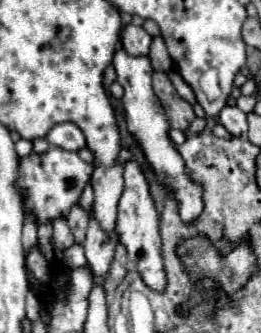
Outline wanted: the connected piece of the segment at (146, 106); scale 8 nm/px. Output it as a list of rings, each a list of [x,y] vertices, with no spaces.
[[[117,50],[115,52],[115,58],[113,58],[113,68],[117,70],[117,82],[123,86],[123,92],[125,92],[123,98],[121,98],[121,102],[123,102],[123,108],[125,108],[129,132],[135,136],[135,140],[143,148],[147,162],[153,166],[153,170],[157,172],[159,180],[163,182],[163,186],[169,186],[175,192],[175,198],[179,202],[179,214],[181,214],[181,218],[185,222],[195,220],[201,214],[201,210],[203,210],[201,186],[197,186],[195,182],[189,180],[189,176],[185,174],[185,162],[177,154],[173,142],[167,136],[169,122],[167,122],[165,110],[163,110],[163,106],[161,106],[161,102],[155,96],[153,86],[151,86],[153,66],[151,66],[149,58],[133,58],[125,50]]]

